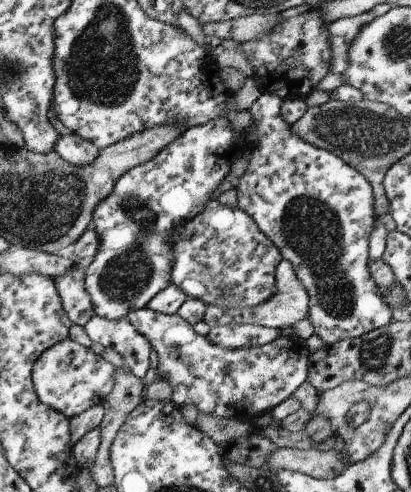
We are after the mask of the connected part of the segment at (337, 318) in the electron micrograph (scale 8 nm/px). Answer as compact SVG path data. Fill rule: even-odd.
M262 93L251 106L252 126L246 132L252 149L250 164L237 186L238 206L247 211L275 245L284 259L294 266L295 275L309 294L308 319L315 335L325 345L353 339L390 323L391 308L384 302L369 271L369 236L378 215L373 210L373 188L367 178L329 150L312 146L292 134L280 116L282 98Z

